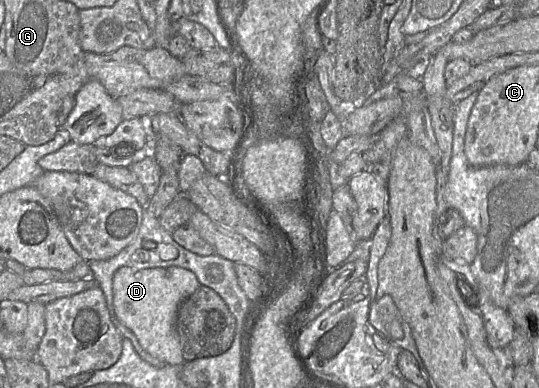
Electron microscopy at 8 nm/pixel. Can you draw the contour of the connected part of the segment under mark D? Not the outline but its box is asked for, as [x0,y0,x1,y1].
[113,267,201,365]

